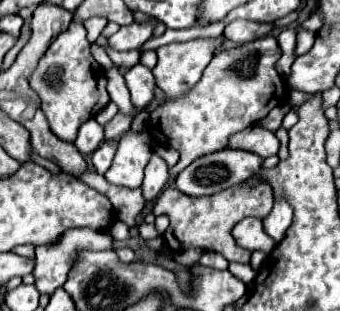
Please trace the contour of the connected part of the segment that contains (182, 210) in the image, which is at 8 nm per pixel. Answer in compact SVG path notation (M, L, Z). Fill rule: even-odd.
M262 182L254 188L240 184L240 186L232 186L230 190L222 190L220 194L204 197L191 197L182 194L176 188L166 188L164 194L160 194L160 198L156 198L156 204L154 204L156 216L160 216L160 214L168 216L170 222L168 234L172 234L178 240L182 250L214 248L228 262L242 262L242 264L250 262L252 252L236 244L236 238L232 236L232 228L248 216L264 220L270 214L270 210L272 210L272 188L268 182Z

